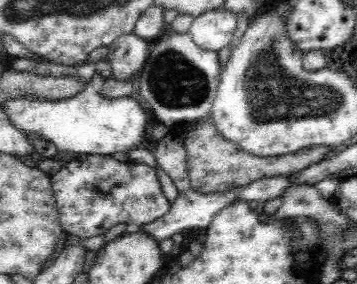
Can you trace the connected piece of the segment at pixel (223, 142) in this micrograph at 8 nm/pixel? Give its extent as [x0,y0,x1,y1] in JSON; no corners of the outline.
[176,117,330,194]

